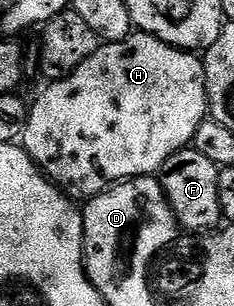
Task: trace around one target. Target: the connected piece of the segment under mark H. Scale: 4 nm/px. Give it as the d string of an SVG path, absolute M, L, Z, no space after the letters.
M134 33L126 41L117 43L104 43L93 55L86 57L74 73L70 73L64 79L58 79L47 84L48 88L36 99L36 104L31 104L28 113L28 124L22 136L22 146L28 155L40 166L40 170L73 200L87 201L95 195L100 195L109 184L115 185L121 181L152 177L160 170L160 166L174 153L185 150L195 140L198 133L198 125L209 118L208 90L206 89L206 77L204 76L204 60L199 54L191 51L181 51L178 47L171 47L158 37L143 33Z

